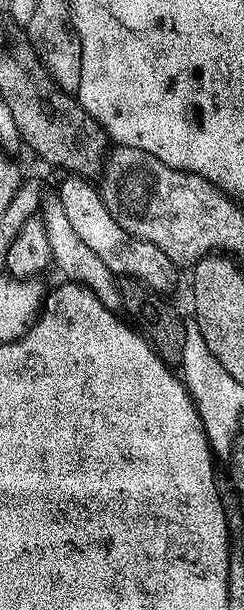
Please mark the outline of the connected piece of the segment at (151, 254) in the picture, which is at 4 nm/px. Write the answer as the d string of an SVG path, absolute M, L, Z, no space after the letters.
M66 176L58 186L57 205L61 206L64 216L68 216L68 224L72 224L72 229L76 231L76 236L108 264L108 268L116 276L124 278L134 278L138 282L143 282L147 288L155 292L167 292L178 282L179 267L174 265L156 244L148 244L148 240L131 238L124 228L116 222L114 217L108 212L108 208L102 203L102 195L99 187L93 181L81 176Z

